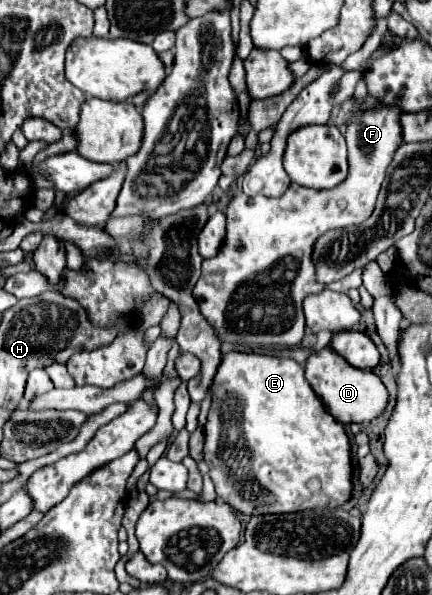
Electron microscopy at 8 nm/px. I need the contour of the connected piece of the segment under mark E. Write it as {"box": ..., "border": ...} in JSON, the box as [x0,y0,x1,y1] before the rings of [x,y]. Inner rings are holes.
{"box":[204,353,354,515],"border":[[[226,353],[222,357],[222,363],[218,367],[218,373],[214,377],[214,383],[210,387],[212,393],[212,407],[208,413],[208,421],[204,425],[204,461],[208,463],[210,471],[208,475],[214,481],[216,497],[228,503],[236,513],[244,515],[268,515],[268,513],[294,513],[294,511],[306,511],[306,509],[318,509],[318,507],[342,507],[352,499],[352,477],[354,477],[354,465],[352,465],[352,447],[350,439],[346,435],[346,429],[340,421],[336,421],[322,405],[322,401],[316,397],[308,381],[304,379],[304,369],[294,359],[284,357],[270,357],[270,355],[256,355],[256,353]]]}

